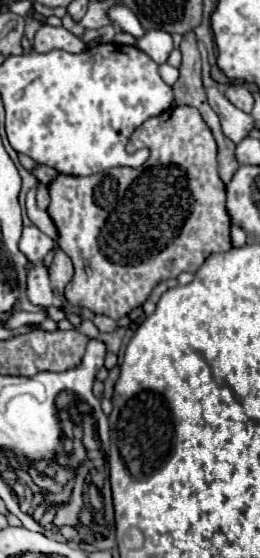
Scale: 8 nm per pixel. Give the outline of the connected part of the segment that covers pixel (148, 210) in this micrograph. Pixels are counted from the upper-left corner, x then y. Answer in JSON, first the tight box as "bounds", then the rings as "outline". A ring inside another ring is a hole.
{"bounds":[47,106,231,320],"outline":[[[173,106],[139,126],[127,146],[129,152],[147,146],[149,160],[139,168],[119,166],[87,178],[57,174],[49,184],[51,202],[47,208],[57,228],[57,246],[75,266],[75,276],[65,288],[65,298],[73,306],[89,308],[93,314],[105,314],[113,320],[127,316],[143,304],[161,280],[177,278],[181,272],[195,272],[209,254],[231,250],[225,184],[217,174],[217,144],[199,110],[193,106]]]}

